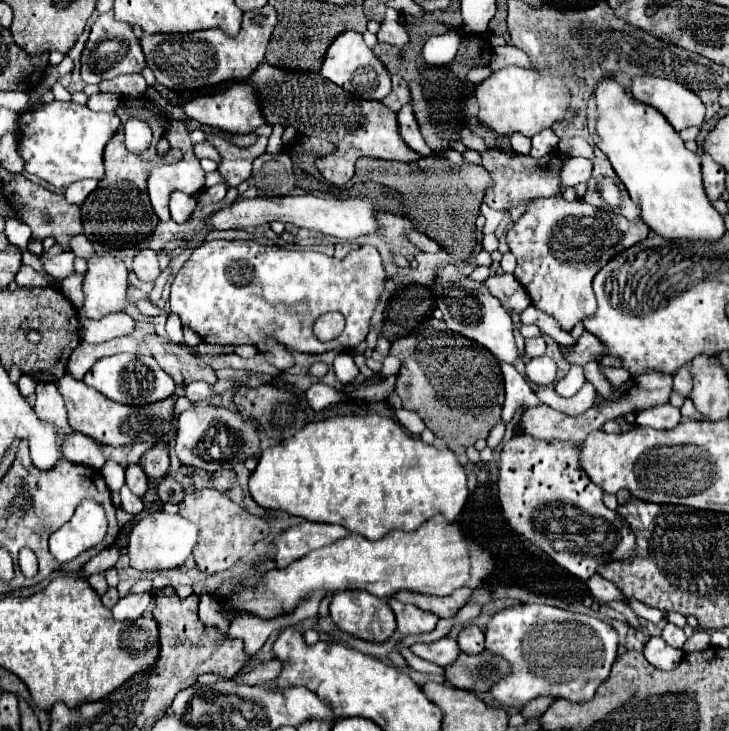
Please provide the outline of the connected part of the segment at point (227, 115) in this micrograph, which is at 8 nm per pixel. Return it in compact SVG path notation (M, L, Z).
M233 84L229 86L225 92L221 94L211 94L211 96L197 96L197 98L191 98L189 102L185 102L183 106L183 112L191 118L191 120L197 120L205 126L211 126L211 128L219 128L219 130L225 130L225 132L231 132L231 134L249 134L253 128L265 124L263 120L263 114L259 110L259 102L255 98L255 88L253 86L247 86L247 84Z

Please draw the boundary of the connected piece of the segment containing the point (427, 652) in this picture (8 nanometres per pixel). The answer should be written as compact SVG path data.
M441 638L441 640L431 642L431 644L413 644L411 650L419 658L429 660L429 662L435 662L441 668L449 666L459 656L459 646L457 646L457 642L453 638Z

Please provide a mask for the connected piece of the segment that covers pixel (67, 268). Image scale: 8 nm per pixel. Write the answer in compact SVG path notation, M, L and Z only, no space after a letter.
M63 252L59 256L49 256L49 258L39 256L39 258L43 264L43 270L57 280L63 280L65 276L69 276L73 272L73 258L75 258L73 252Z

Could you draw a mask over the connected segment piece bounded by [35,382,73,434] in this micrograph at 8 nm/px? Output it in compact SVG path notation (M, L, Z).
M39 382L35 394L37 394L37 402L35 402L37 416L47 422L55 422L59 432L71 434L73 428L67 422L67 410L65 410L63 398L57 392L55 384L53 382Z

